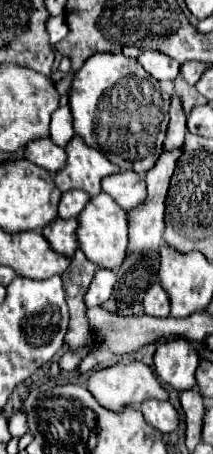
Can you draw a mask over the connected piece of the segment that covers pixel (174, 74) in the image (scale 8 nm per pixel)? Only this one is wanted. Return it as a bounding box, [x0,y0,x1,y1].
[138,52,180,82]

